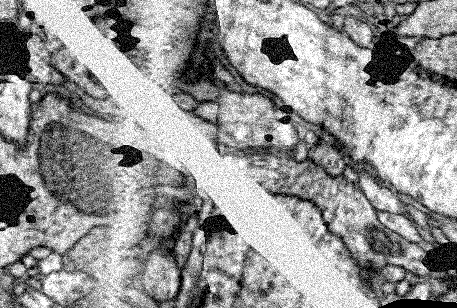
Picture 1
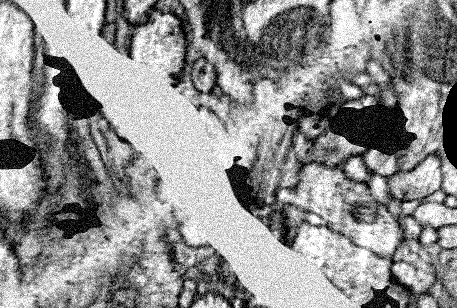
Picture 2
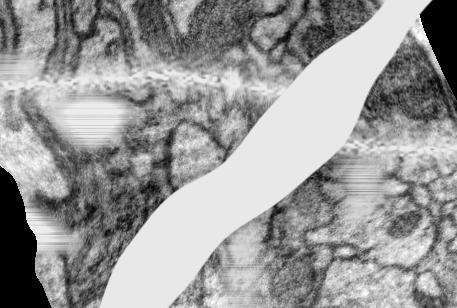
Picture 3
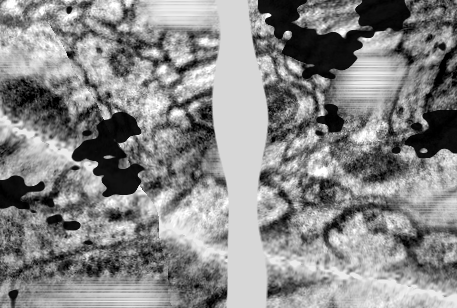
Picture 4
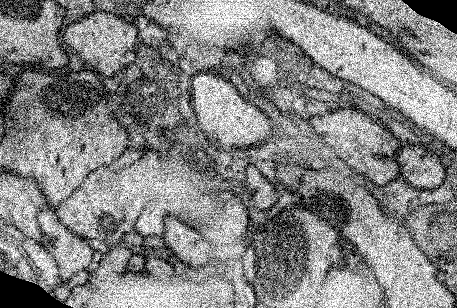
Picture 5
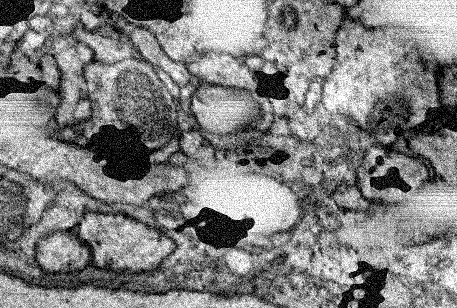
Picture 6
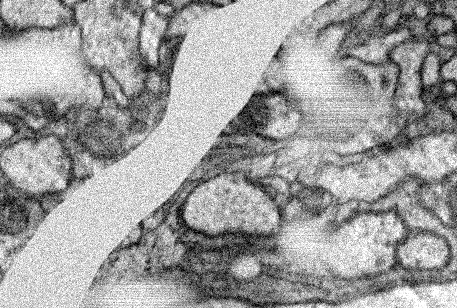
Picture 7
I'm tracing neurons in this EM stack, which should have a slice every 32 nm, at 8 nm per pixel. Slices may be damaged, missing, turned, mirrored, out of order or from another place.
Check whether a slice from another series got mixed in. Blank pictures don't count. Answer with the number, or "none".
1

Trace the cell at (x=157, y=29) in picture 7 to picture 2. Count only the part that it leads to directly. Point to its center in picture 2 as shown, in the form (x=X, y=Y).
(x=354, y=169)

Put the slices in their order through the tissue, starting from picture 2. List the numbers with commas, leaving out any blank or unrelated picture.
2, 3, 4, 5, 6, 7

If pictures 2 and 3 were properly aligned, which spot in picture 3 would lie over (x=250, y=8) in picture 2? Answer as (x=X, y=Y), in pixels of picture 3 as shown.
(x=177, y=1)

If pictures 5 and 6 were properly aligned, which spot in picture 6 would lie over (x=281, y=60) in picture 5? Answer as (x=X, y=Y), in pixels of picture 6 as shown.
(x=232, y=277)

